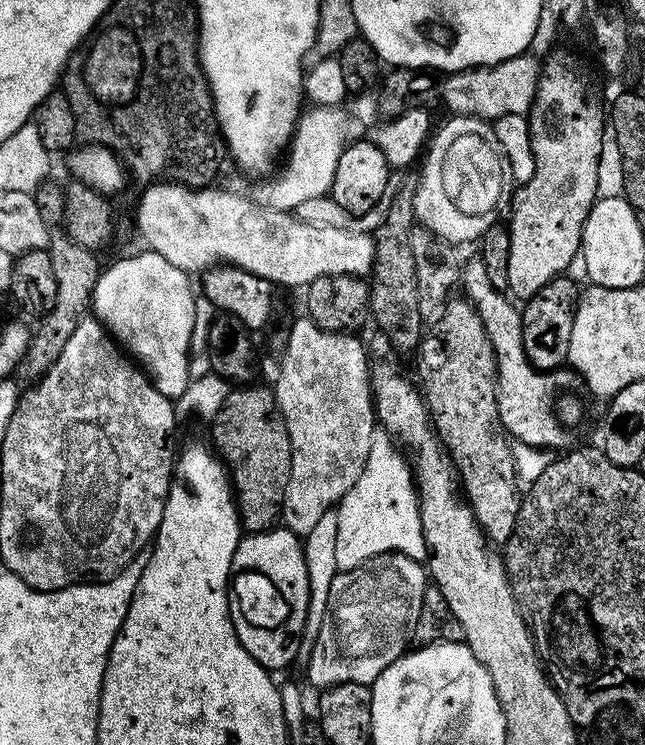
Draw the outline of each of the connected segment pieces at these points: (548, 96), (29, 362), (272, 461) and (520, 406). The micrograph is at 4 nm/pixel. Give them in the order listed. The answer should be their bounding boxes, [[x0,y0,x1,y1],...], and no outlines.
[[507,52,606,302],[18,238,102,382],[211,382,291,533],[462,258,584,449]]

